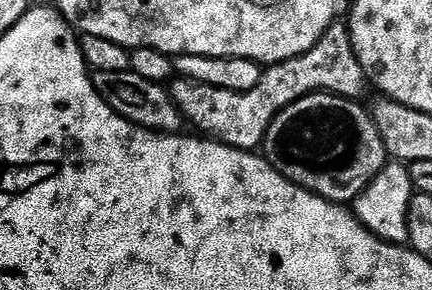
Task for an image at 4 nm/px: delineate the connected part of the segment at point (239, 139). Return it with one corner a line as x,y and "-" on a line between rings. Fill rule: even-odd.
333,24
318,40
318,44
314,44
314,48
302,56
269,65
261,73
258,84
250,88
250,92
235,94
177,77
171,83
170,93
189,127
197,126
201,135
223,142
226,146
233,146
236,150
252,152
263,147
270,124
286,106
317,92
339,94
341,98
356,100
360,98
364,86
366,79
353,52
352,35
347,25

